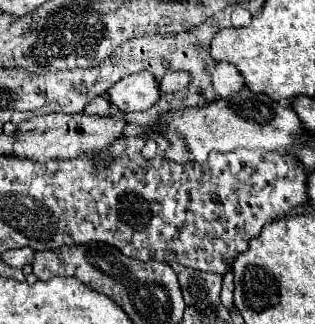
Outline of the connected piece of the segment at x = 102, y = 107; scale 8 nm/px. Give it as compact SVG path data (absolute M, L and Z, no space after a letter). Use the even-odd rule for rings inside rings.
M94 98L92 102L88 102L88 106L86 106L84 112L90 114L90 116L108 116L112 112L112 108L106 102L106 98Z

